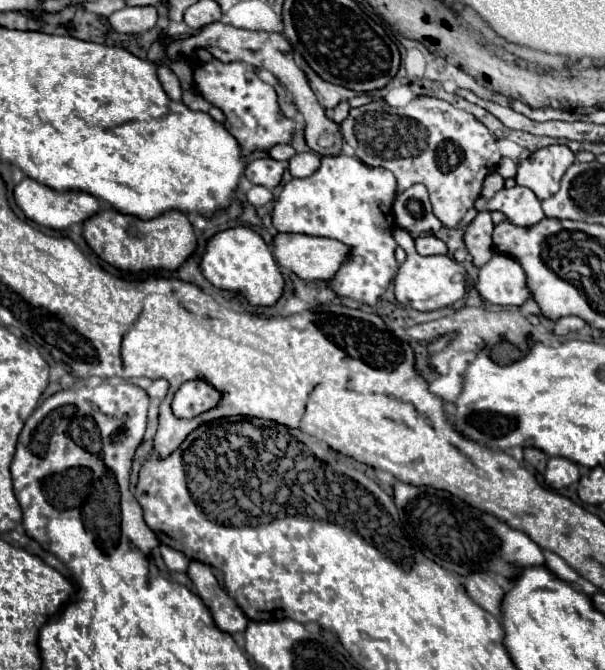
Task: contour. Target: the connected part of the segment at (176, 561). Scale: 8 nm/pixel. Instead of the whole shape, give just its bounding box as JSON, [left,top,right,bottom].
[159,546,191,572]

